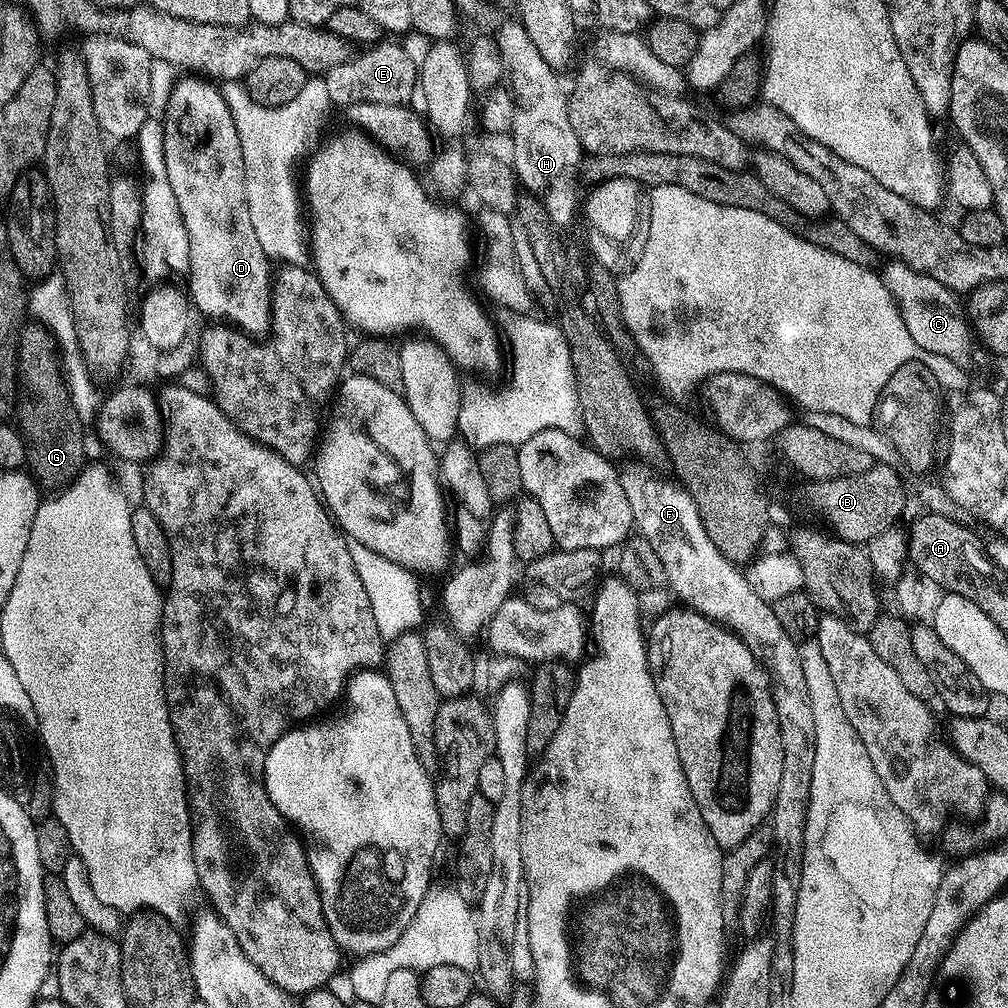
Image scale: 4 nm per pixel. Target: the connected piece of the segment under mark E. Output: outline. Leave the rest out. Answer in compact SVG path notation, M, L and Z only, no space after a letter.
M387 42L373 43L363 49L364 53L353 55L352 59L342 62L342 66L334 66L328 72L323 73L326 82L326 90L330 93L333 105L349 106L358 103L409 103L412 95L418 92L418 64L412 56L400 44L386 44Z

